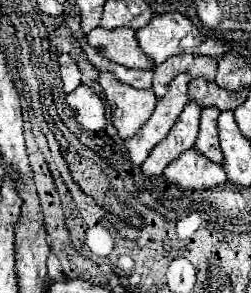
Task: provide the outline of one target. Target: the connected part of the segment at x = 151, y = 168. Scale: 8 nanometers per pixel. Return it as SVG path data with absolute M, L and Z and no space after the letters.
M189 102L183 108L181 116L177 118L177 122L171 128L171 132L167 134L167 138L161 140L153 148L153 152L147 156L147 160L143 162L141 172L145 176L161 176L163 168L167 168L167 164L171 164L171 160L179 158L183 154L183 150L193 148L197 130L199 130L199 114L201 114L199 104Z

